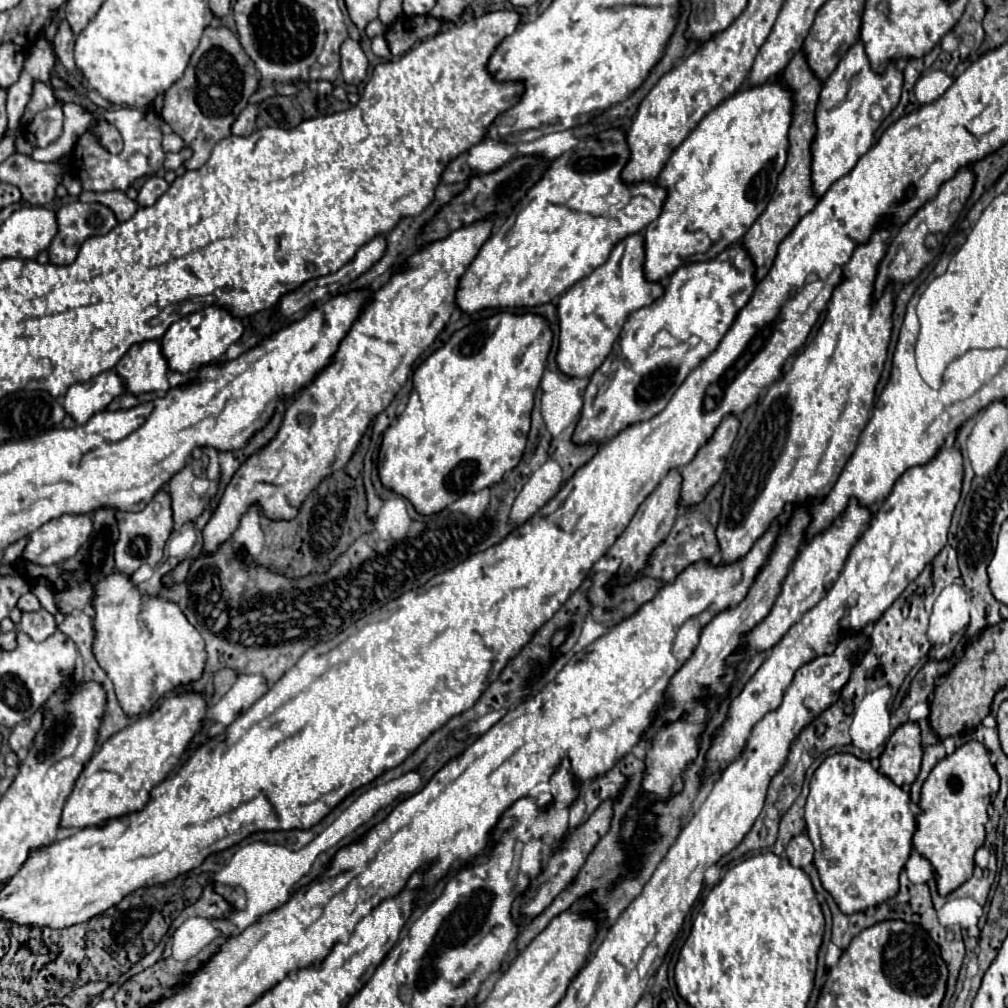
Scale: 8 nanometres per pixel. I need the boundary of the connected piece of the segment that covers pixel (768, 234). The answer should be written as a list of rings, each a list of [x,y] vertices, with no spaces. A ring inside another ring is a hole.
[[[798,52],[790,64],[784,70],[784,76],[780,78],[786,88],[794,92],[794,122],[790,126],[790,154],[786,162],[786,170],[782,172],[782,178],[778,178],[778,186],[774,192],[774,198],[768,202],[766,210],[758,216],[754,226],[746,232],[744,236],[744,246],[748,254],[752,256],[756,264],[756,280],[766,278],[770,272],[778,246],[780,242],[794,230],[794,226],[800,222],[802,216],[814,210],[818,204],[820,196],[814,194],[812,190],[812,142],[816,136],[816,106],[820,100],[820,90],[822,90],[822,80],[814,74],[814,70],[808,66],[806,54]]]

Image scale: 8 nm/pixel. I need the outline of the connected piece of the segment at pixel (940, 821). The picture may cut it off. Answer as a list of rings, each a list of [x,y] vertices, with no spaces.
[[[966,742],[960,748],[956,748],[954,754],[940,760],[930,776],[926,778],[922,786],[922,798],[920,798],[920,814],[916,818],[918,826],[914,832],[914,850],[918,850],[924,858],[930,860],[936,878],[938,878],[938,890],[940,894],[950,894],[960,884],[964,884],[972,872],[974,872],[974,854],[986,840],[986,822],[988,822],[988,806],[992,804],[992,796],[998,794],[1000,788],[1000,776],[990,762],[990,754],[982,742]]]

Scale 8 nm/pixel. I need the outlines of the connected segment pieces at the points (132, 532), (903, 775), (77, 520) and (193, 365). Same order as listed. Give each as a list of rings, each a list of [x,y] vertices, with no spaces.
[[[158,490],[152,498],[152,502],[140,510],[140,512],[120,512],[118,510],[118,528],[120,528],[120,540],[116,542],[114,548],[114,558],[116,558],[116,568],[122,574],[132,574],[138,570],[142,564],[156,566],[162,560],[164,554],[164,544],[170,538],[174,530],[174,520],[172,520],[172,498],[168,490]]]
[[[906,722],[890,736],[882,756],[880,772],[886,774],[894,784],[912,784],[920,774],[922,764],[922,736],[920,726]]]
[[[66,514],[54,518],[30,536],[22,558],[40,566],[66,562],[90,538],[92,526],[90,514]]]
[[[206,306],[198,312],[184,316],[182,320],[174,322],[168,332],[162,336],[162,352],[170,362],[170,368],[176,372],[190,372],[198,370],[206,364],[214,364],[226,350],[240,340],[244,334],[244,324],[240,318],[232,316],[232,312],[224,306]]]

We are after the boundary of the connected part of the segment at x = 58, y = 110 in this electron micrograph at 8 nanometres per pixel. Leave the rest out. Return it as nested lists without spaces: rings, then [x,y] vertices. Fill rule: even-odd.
[[[56,102],[54,106],[50,108],[44,108],[42,112],[38,112],[32,122],[28,124],[28,138],[32,140],[34,146],[38,148],[46,148],[48,144],[52,144],[54,140],[60,138],[62,134],[62,120],[64,120],[64,114],[62,114],[62,106],[64,102]]]

